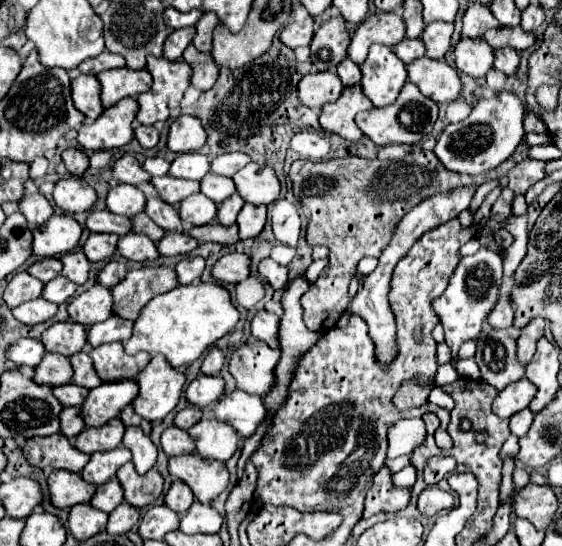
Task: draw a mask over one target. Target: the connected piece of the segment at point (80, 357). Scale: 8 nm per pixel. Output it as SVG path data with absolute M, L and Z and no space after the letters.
M80 352L80 354L72 356L70 362L72 362L72 368L74 368L74 378L72 378L74 384L84 386L88 390L102 384L102 380L98 378L98 374L94 370L94 364L92 364L92 360L86 352Z

